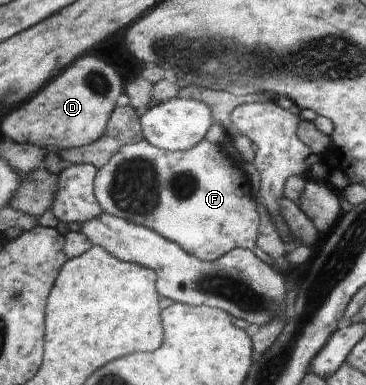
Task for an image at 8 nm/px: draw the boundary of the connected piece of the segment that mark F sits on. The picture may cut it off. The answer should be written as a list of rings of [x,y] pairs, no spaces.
[[[144,138],[140,142],[125,144],[98,169],[95,185],[103,213],[145,225],[200,260],[213,261],[233,248],[251,250],[257,246],[259,214],[252,198],[250,179],[227,149],[207,139],[182,152],[156,148]]]

